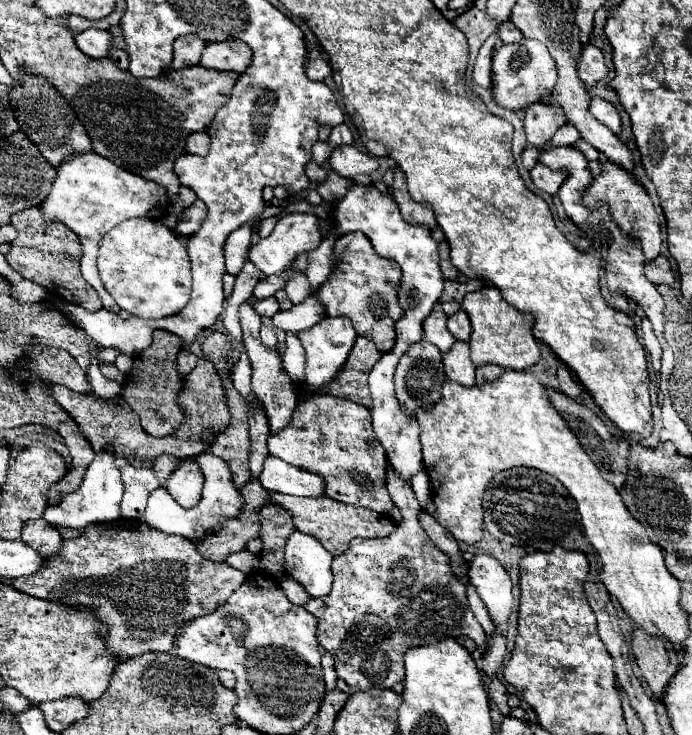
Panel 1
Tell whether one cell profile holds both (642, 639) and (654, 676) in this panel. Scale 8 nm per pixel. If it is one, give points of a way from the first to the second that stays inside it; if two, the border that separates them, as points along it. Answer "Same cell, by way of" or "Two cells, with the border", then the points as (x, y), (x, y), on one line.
Same cell, by way of (648, 659)

